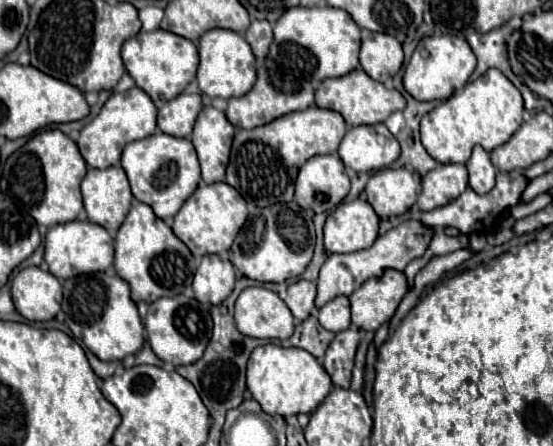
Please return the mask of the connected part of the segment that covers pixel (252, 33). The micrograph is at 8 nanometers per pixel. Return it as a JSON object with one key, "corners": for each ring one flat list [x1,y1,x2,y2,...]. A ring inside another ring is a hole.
{"corners":[[251,20,251,26,245,34,245,40,249,42,253,54,257,58,263,58,267,56,269,52,269,46,273,42,273,30,271,30,271,24,267,20]]}

